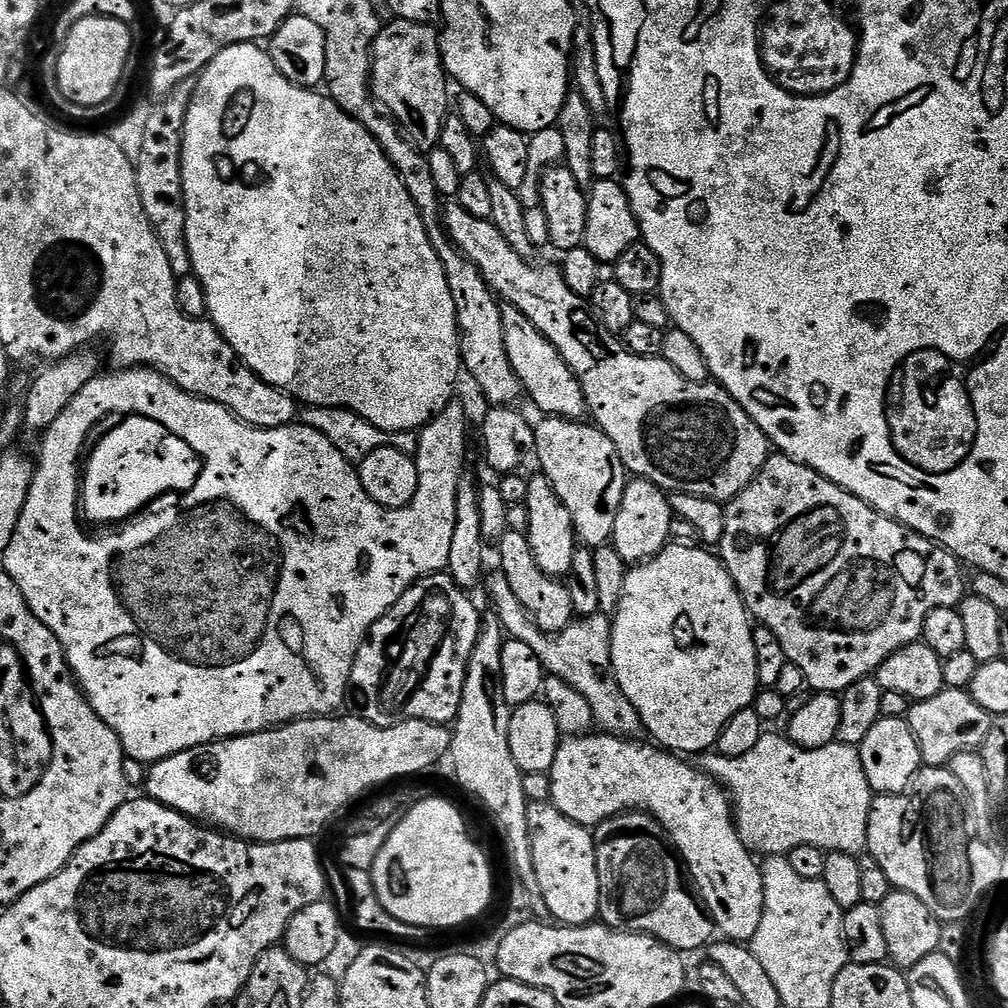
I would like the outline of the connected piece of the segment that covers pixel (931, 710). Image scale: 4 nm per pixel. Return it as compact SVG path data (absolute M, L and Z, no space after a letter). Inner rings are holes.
M943 688L932 698L915 701L906 717L914 742L918 742L921 761L930 768L943 768L954 754L974 752L986 740L986 734L994 727L994 717L962 688Z

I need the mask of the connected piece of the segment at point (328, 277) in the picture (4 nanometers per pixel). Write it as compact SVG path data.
M259 43L231 44L228 48L222 49L212 61L195 77L195 88L192 101L189 104L188 113L185 116L183 140L181 142L181 184L184 187L184 208L185 208L185 242L190 254L192 271L202 282L202 290L206 290L206 306L208 307L207 319L222 334L226 342L234 350L246 367L258 378L262 378L270 386L281 388L290 396L295 396L301 405L314 408L348 408L354 414L358 414L366 422L378 426L387 432L415 433L415 428L423 429L436 417L446 406L453 403L456 392L456 379L462 376L462 361L460 358L460 328L456 324L456 307L454 298L450 294L450 286L446 282L446 270L442 270L442 262L426 234L426 226L418 214L418 206L414 198L402 186L402 178L394 170L394 166L388 160L388 155L382 150L382 146L370 134L366 126L362 126L357 120L344 112L332 97L320 90L311 88L299 88L297 84L291 84L288 79L274 66L271 56Z

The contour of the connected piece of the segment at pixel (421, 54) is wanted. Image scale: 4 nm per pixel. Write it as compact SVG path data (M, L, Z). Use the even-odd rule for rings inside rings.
M399 18L393 19L391 22L393 24L385 23L381 27L380 33L377 34L376 40L372 44L372 94L377 105L400 125L407 139L411 140L421 150L431 150L440 143L440 131L444 125L444 117L449 115L450 112L450 96L448 100L448 84L450 85L450 80L444 70L444 59L440 57L440 36L437 29L435 32L435 27L432 24L419 24L418 22L410 22Z

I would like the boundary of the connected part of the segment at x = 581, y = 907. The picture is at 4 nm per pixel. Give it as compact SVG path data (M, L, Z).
M550 802L529 804L528 821L530 822L530 842L534 854L534 874L538 874L538 886L548 907L548 916L557 925L570 928L581 928L584 924L593 923L600 915L596 842L593 833L585 825L566 818L566 814L562 814L562 810L558 810Z

